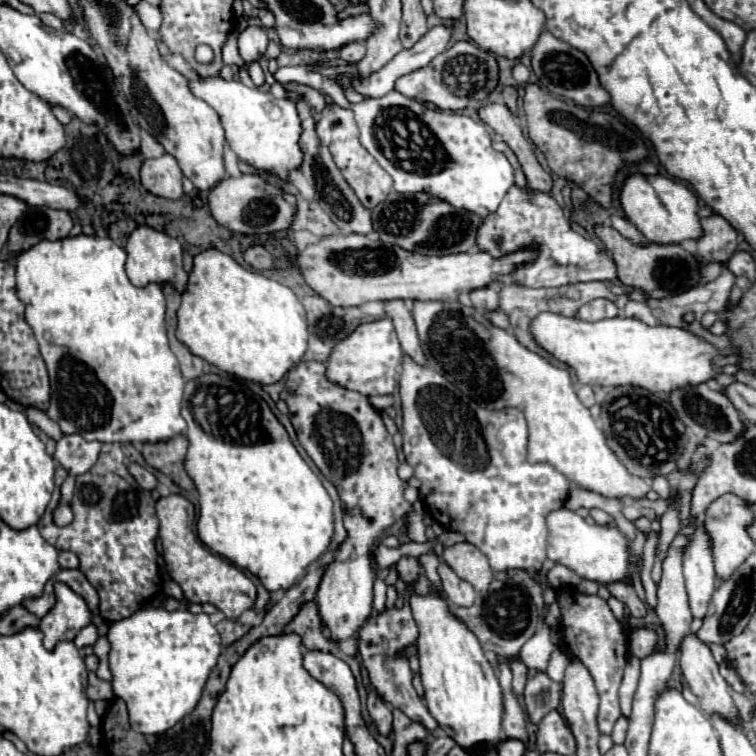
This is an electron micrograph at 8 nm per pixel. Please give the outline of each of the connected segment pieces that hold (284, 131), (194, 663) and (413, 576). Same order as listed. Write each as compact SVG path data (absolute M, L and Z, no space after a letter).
M206 77L202 81L190 81L190 89L194 91L194 95L198 95L202 101L206 101L218 113L218 117L222 121L222 127L226 131L226 141L236 151L238 159L242 159L242 161L258 167L258 169L274 171L282 179L288 179L288 173L302 163L302 149L298 147L302 125L300 125L298 111L296 111L294 103L290 103L286 99L276 99L268 91L252 89L252 87L248 87L248 85L244 85L242 81L236 81L236 79L226 81L226 79L220 79L220 77Z
M144 607L108 629L114 695L124 699L134 731L158 735L190 713L220 655L220 635L206 613Z
M402 557L398 563L396 563L396 571L398 571L398 577L406 583L406 585L414 585L418 581L418 575L422 571L420 563L416 557Z

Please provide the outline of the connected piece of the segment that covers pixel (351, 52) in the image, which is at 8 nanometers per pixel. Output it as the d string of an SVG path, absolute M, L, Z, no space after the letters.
M348 43L348 45L340 47L338 53L340 53L340 59L344 59L348 63L358 63L364 57L366 47L362 43Z

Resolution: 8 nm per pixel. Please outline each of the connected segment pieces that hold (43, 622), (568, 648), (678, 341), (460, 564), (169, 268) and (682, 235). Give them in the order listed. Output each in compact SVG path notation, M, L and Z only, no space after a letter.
M56 581L54 583L56 603L54 607L40 619L40 631L44 633L44 647L54 649L54 645L62 639L72 641L74 635L90 623L90 611L86 601L74 593L68 585Z
M560 591L558 603L562 609L562 649L568 655L578 655L582 663L586 663L588 671L594 675L594 683L600 695L600 713L598 713L598 729L600 733L610 735L612 727L620 715L618 703L618 687L622 683L624 665L628 661L628 639L620 621L612 615L608 603L598 595L584 595L578 591Z
M542 313L532 323L532 335L548 353L558 361L570 365L582 385L634 385L654 393L670 395L674 389L686 385L696 387L718 375L716 357L718 349L682 327L646 325L640 319L612 317L602 321L582 321L554 313Z
M456 543L452 547L444 547L442 559L460 579L468 581L476 591L486 591L494 579L486 555L472 543Z
M140 225L130 233L126 253L126 273L134 285L144 287L146 283L174 283L178 291L186 289L188 273L182 269L182 247L176 237L170 237L148 225Z
M632 175L626 179L620 201L628 219L636 225L636 229L650 241L650 243L682 243L684 239L700 239L702 225L698 217L698 197L680 181L654 175Z

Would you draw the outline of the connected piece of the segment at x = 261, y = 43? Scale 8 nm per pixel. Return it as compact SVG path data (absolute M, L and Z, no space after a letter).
M248 25L238 37L238 49L246 63L258 61L258 57L266 51L266 45L268 45L268 35L266 29L260 25Z

